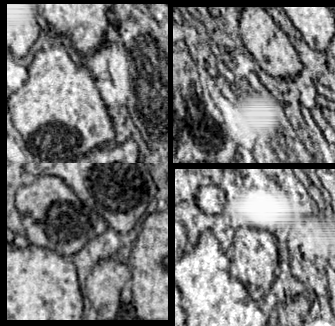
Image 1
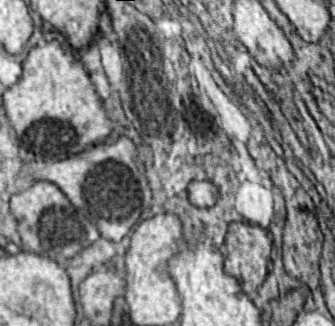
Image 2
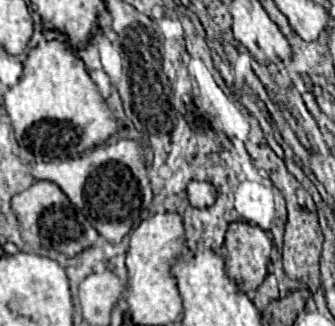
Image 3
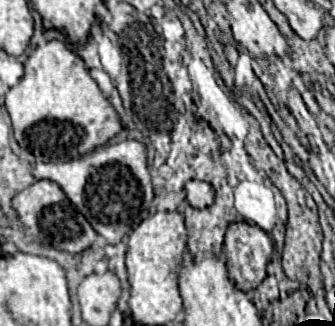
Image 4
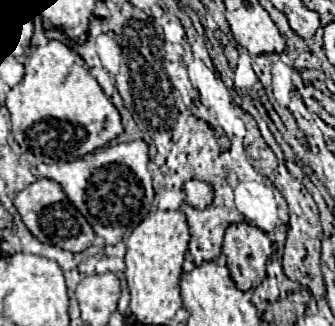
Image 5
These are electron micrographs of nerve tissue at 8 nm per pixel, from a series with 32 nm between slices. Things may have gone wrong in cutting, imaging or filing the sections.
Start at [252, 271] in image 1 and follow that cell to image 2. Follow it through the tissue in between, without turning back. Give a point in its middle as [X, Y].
[250, 247]

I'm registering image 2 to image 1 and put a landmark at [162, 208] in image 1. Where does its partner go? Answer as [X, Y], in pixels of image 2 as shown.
[156, 215]

